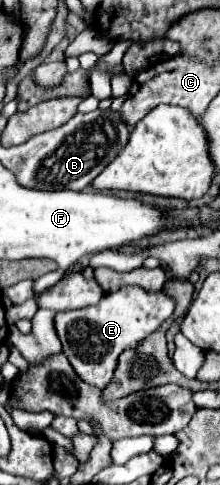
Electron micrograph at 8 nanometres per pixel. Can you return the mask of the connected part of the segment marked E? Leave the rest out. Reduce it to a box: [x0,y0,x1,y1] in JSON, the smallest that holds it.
[53,285,175,389]

